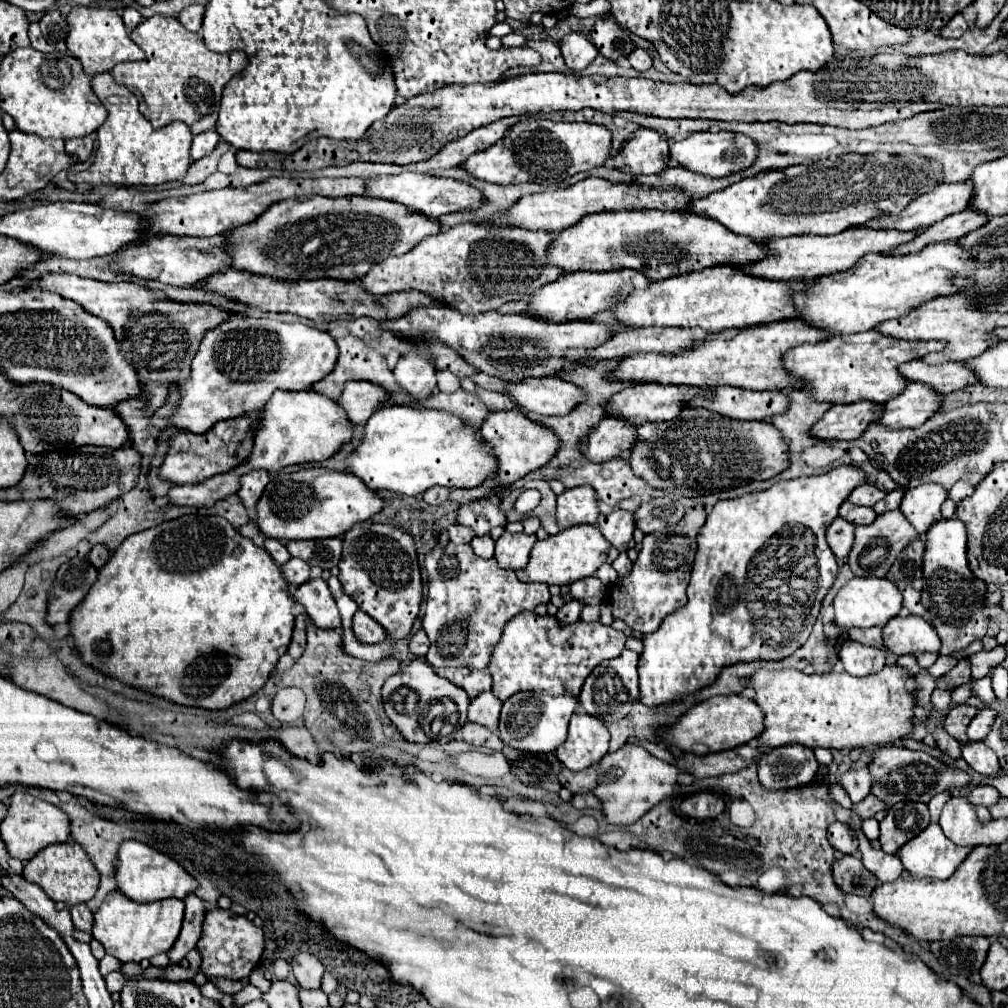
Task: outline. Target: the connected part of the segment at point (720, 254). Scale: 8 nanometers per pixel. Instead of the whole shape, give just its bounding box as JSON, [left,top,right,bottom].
[549,211,765,279]

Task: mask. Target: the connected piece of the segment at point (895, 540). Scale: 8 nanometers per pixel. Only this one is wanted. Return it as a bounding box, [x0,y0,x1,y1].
[847,509,921,577]

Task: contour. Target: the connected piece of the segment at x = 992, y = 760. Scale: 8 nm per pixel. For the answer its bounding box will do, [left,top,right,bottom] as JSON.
[961,741,1001,777]

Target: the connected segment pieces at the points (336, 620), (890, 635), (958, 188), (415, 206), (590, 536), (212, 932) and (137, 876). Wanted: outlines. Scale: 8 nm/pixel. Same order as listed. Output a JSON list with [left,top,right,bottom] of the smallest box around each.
[[295,579,341,629],[883,615,941,657],[865,181,973,231],[365,171,481,219],[515,525,611,585],[197,909,265,979],[115,841,197,903]]

